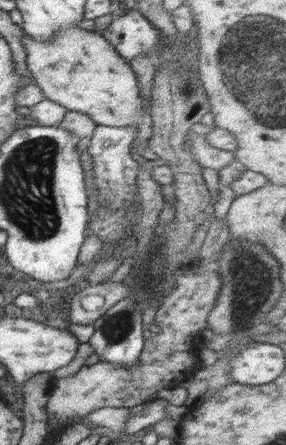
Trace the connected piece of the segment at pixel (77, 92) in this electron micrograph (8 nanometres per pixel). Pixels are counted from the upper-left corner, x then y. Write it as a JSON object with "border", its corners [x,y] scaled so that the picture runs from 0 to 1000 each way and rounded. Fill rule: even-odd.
{"border":[[[276,61],[213,65],[182,88],[140,92],[101,79],[77,81],[77,97],[91,112],[91,146],[115,171],[119,189],[147,204],[157,220],[220,238],[234,249],[304,256],[336,281],[406,288],[465,283],[486,292],[497,263],[510,247],[472,164],[444,146],[399,103],[346,74],[304,70]]]}

